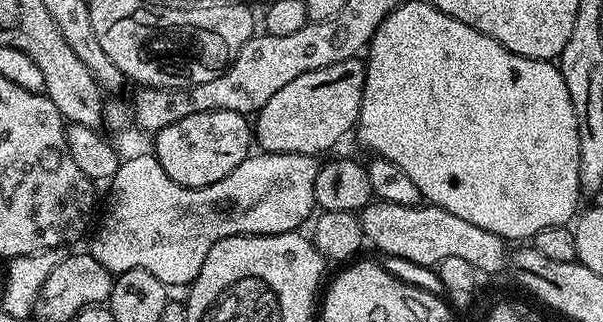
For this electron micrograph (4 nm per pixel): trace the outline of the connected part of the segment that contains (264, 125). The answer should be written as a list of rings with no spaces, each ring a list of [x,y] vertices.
[[[361,57],[340,60],[336,64],[328,64],[328,68],[316,68],[316,72],[304,72],[304,76],[296,76],[292,84],[284,84],[268,104],[256,114],[256,142],[268,154],[301,154],[318,156],[330,150],[346,133],[353,131],[358,125],[358,113],[362,107],[364,96],[364,80],[366,79],[366,63]]]

